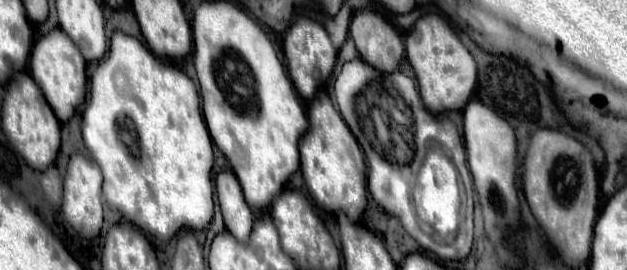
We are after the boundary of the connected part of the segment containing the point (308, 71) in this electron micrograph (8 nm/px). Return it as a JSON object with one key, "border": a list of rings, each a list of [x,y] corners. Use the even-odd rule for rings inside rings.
{"border":[[[298,18],[286,32],[284,54],[288,62],[288,72],[296,90],[304,100],[310,100],[318,90],[318,86],[324,84],[326,78],[332,74],[332,68],[336,62],[336,48],[332,46],[330,34],[322,24],[314,22],[312,18]]]}

